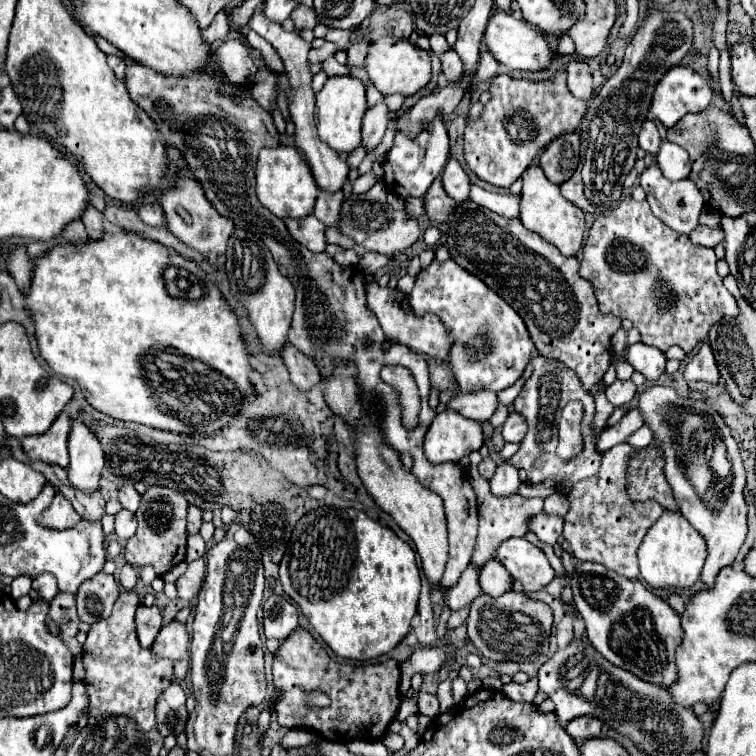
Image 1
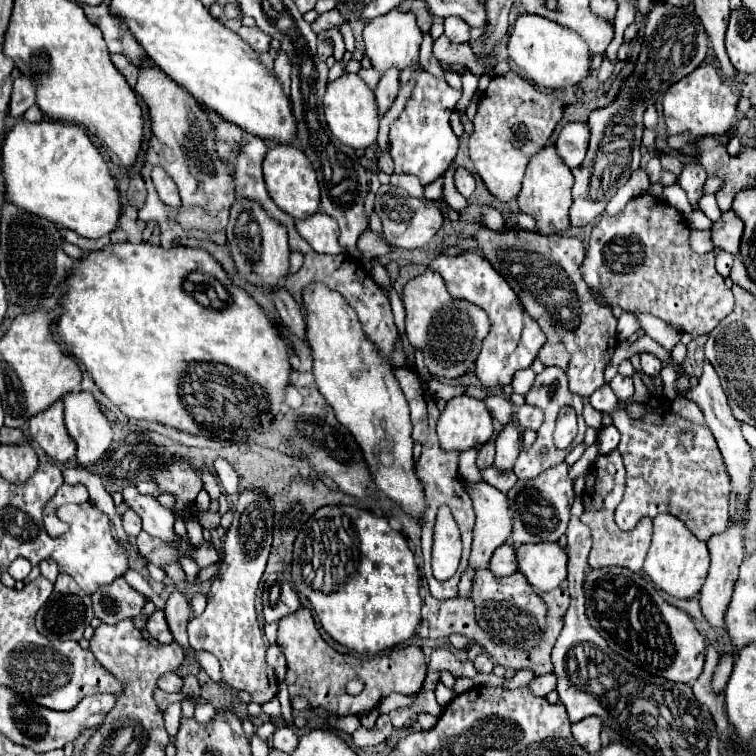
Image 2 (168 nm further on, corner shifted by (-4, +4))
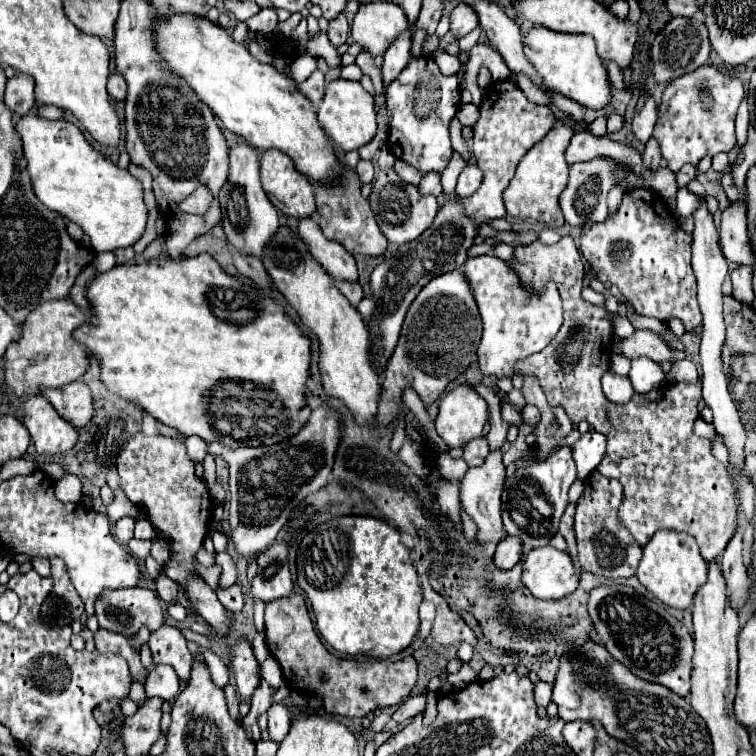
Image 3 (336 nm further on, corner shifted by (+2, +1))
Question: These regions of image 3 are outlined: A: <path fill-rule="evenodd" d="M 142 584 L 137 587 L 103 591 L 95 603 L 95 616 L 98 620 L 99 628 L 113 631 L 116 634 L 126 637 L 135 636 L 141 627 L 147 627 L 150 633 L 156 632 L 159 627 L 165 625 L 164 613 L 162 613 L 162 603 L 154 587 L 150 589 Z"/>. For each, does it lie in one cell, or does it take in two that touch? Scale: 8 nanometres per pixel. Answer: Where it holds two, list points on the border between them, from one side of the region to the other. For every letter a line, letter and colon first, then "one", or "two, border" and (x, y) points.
A: one

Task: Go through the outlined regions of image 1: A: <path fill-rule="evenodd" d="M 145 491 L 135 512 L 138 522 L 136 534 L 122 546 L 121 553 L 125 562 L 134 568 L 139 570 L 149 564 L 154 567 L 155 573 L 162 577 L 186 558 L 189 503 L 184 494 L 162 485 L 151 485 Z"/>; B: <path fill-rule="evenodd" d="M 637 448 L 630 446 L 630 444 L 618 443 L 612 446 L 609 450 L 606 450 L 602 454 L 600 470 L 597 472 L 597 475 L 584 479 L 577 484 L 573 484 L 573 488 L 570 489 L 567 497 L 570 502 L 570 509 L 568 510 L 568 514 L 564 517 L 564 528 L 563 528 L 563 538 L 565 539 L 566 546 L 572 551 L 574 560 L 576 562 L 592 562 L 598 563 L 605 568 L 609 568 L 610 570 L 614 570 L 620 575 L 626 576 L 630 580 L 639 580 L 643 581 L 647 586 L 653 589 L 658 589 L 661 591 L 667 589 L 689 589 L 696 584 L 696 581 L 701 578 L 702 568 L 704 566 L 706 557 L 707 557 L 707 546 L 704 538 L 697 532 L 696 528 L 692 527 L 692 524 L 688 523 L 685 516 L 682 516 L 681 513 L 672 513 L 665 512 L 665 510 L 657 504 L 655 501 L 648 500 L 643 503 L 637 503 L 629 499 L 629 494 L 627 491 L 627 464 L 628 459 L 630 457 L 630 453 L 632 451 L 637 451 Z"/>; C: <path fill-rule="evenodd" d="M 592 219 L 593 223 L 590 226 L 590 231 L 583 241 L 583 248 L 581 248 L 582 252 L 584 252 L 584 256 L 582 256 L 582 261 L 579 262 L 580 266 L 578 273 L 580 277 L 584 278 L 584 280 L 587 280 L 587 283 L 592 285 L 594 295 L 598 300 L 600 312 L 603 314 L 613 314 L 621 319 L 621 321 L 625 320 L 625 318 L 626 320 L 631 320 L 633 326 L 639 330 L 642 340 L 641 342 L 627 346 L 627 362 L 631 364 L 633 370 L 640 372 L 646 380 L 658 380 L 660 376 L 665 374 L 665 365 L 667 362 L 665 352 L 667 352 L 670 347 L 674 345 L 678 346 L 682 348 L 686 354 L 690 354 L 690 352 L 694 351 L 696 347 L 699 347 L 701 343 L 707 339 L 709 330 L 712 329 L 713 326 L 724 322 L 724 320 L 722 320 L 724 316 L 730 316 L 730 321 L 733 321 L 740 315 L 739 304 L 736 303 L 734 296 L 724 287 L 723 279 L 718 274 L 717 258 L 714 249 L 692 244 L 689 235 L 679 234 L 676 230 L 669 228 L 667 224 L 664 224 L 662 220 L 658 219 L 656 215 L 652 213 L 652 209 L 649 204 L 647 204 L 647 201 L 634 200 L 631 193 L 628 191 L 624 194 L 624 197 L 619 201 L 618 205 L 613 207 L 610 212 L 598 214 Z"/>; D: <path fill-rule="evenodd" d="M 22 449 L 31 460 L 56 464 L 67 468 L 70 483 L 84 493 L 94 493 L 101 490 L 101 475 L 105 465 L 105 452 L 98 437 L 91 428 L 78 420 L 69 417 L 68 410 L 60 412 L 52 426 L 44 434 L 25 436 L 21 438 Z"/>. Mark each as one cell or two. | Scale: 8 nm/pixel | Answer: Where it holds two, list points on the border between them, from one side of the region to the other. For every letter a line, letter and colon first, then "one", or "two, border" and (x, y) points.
A: one
B: two, border (664, 510), (643, 535), (637, 548), (636, 557), (640, 578)
C: two, border (641, 342), (643, 341), (657, 347), (664, 352)
D: two, border (70, 418), (67, 435), (67, 467)

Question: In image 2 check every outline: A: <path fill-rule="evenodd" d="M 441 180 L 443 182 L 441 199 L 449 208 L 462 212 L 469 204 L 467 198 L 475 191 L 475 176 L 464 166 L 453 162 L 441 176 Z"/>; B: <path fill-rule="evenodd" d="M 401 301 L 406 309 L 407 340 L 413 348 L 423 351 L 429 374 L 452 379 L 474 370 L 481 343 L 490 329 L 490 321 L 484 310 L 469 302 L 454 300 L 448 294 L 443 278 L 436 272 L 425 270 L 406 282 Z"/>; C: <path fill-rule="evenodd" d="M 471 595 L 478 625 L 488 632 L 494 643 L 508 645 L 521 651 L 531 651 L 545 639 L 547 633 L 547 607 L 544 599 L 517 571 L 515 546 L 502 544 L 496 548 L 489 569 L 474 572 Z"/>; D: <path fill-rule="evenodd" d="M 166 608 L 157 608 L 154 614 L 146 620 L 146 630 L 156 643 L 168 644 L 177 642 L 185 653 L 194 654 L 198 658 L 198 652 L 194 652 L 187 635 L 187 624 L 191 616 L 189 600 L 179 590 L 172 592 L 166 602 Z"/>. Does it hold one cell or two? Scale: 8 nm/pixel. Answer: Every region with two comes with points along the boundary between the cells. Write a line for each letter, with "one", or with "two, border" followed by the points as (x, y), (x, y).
A: two, border (458, 166), (453, 171), (453, 182), (455, 188), (467, 197)
B: one
C: two, border (489, 568), (494, 575), (499, 577), (510, 575), (517, 571)
D: two, border (164, 610), (165, 622), (173, 641)

